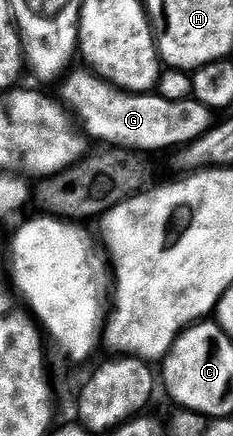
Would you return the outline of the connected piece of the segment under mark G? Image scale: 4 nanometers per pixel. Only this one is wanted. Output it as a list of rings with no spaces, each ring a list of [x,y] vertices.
[[[71,70],[65,76],[66,84],[62,87],[60,99],[91,140],[103,139],[101,142],[106,145],[155,153],[166,151],[169,147],[185,148],[205,135],[215,122],[215,112],[193,97],[184,101],[168,101],[157,93],[124,91],[109,83],[97,71],[85,70]]]

